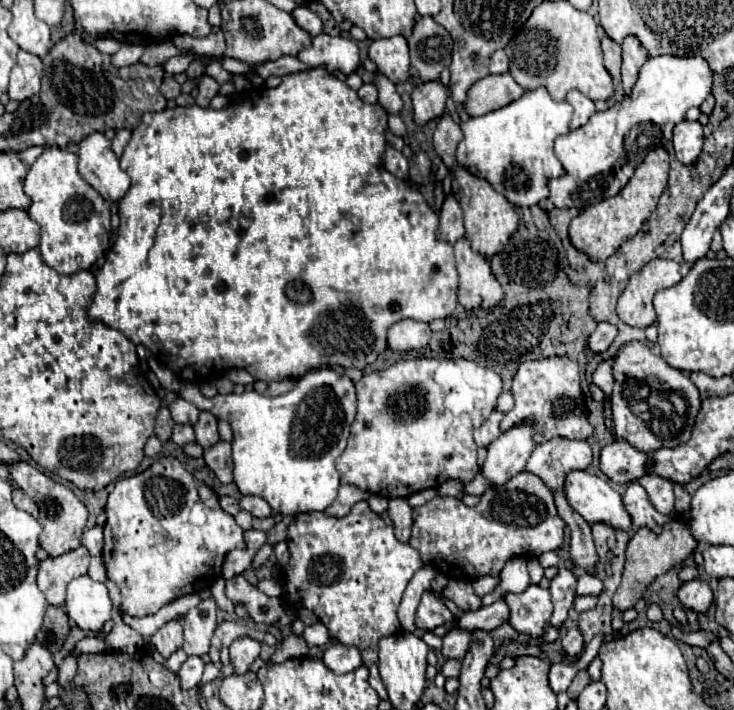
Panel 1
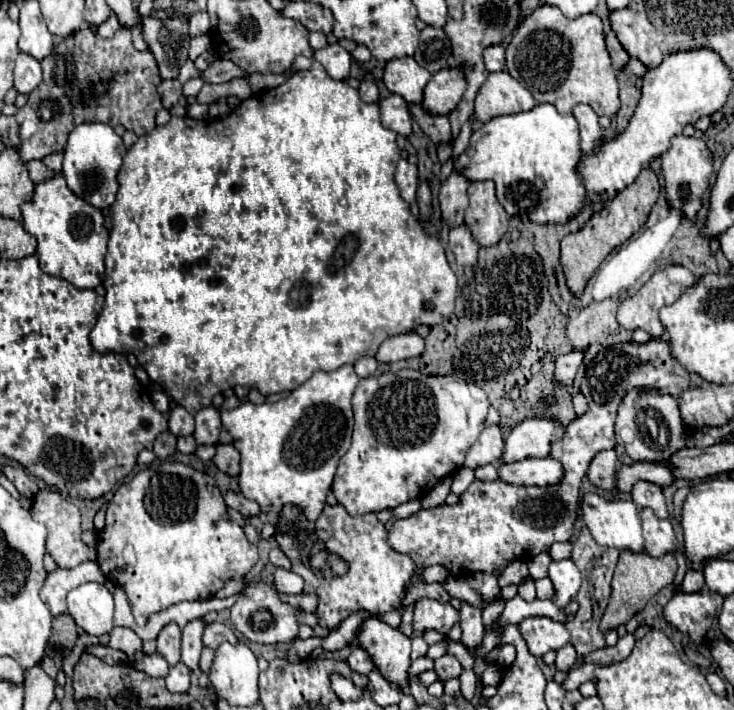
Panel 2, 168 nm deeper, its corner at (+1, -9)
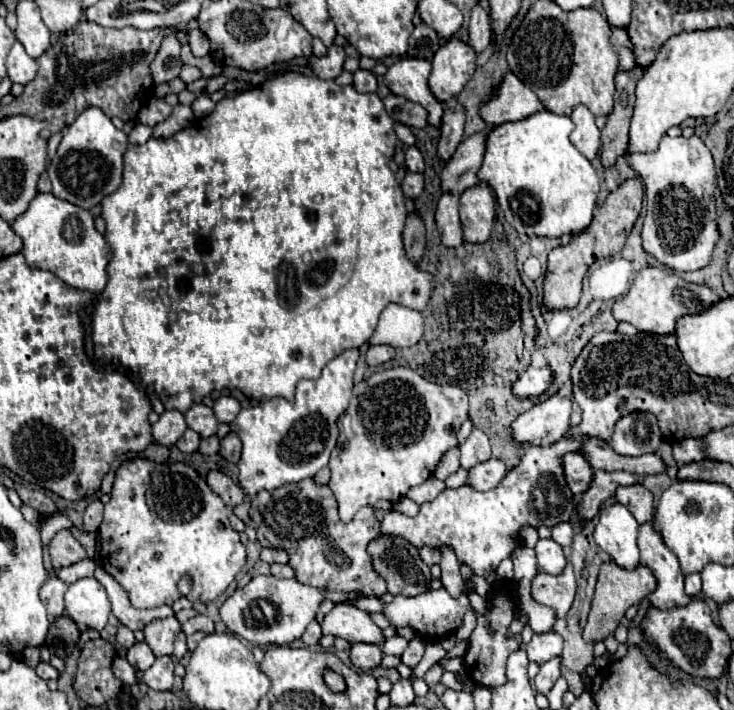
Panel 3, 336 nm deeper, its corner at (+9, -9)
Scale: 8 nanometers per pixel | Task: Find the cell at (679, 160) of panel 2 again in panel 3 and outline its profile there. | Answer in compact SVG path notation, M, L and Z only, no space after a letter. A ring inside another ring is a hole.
M664 136L656 152L630 154L626 160L638 172L646 188L646 220L642 230L646 252L678 272L704 268L718 240L712 198L716 180L710 150L698 136Z

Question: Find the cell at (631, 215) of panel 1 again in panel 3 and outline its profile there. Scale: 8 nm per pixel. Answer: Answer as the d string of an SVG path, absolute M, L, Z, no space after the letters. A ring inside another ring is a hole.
M628 178L618 186L618 190L610 192L598 210L594 210L592 224L582 230L580 234L574 234L572 240L566 246L558 246L548 254L548 272L544 278L544 306L546 308L576 308L580 300L582 290L582 278L588 270L588 266L598 260L612 254L618 254L640 214L644 200L644 186L640 178Z

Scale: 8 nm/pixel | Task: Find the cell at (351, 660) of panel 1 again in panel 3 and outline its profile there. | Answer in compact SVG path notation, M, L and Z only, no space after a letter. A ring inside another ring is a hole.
M354 644L350 652L350 660L360 670L372 670L380 666L382 660L382 648L374 644Z

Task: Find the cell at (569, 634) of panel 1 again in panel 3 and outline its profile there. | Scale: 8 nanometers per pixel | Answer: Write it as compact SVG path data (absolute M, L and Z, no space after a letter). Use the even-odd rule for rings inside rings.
M556 656L556 658L552 658L552 660L548 660L540 666L538 676L534 678L534 684L536 684L538 692L546 694L552 688L552 684L560 678L560 662L562 662L562 658Z

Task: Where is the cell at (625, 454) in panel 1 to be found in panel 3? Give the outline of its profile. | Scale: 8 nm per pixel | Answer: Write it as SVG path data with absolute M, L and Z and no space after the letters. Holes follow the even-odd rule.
M572 452L564 460L564 468L566 468L566 482L570 484L570 490L574 494L584 494L594 480L594 468L586 460L586 456L582 452Z

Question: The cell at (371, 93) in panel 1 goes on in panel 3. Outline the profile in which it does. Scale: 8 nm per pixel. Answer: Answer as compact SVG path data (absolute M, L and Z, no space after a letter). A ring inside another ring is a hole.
M356 70L354 72L354 88L362 94L366 92L376 92L378 84L376 84L376 76L370 70Z

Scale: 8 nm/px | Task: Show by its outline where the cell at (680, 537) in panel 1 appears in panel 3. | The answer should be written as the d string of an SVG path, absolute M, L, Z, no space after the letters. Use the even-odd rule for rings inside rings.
M604 562L600 566L600 576L598 576L598 584L596 584L594 600L592 600L592 610L588 614L588 624L584 628L584 640L598 642L598 640L604 640L608 634L614 634L614 630L618 628L626 610L630 606L640 604L640 600L646 598L650 592L654 592L656 586L658 586L656 576L648 566L638 566L634 570L626 570L626 568L618 566L616 562Z

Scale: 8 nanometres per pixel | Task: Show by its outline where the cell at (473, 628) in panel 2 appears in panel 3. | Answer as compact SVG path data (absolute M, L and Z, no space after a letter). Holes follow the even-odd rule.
M440 548L440 552L442 552L442 562L440 562L442 584L452 598L460 598L462 592L466 590L464 580L460 576L460 562L454 556L454 552L450 552L450 548Z

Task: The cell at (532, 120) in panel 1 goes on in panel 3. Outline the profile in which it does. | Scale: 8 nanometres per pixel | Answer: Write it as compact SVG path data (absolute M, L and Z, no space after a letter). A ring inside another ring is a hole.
M540 110L528 118L500 124L488 134L484 162L478 170L478 178L496 192L498 206L518 232L524 232L528 236L558 238L562 234L582 232L590 224L600 186L590 162L570 142L572 130L574 124L568 116L556 116L548 110Z

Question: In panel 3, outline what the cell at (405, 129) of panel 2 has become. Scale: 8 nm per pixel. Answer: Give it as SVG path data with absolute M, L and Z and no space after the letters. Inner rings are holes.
M396 122L394 124L394 132L396 132L396 136L404 142L404 144L408 144L408 146L412 146L414 144L414 134L412 134L412 130L408 128L408 126L404 126L404 124L400 124L400 122Z

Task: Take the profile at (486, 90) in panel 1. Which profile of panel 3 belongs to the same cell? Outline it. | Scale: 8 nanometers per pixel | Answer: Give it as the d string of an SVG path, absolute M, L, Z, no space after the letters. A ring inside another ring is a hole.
M512 72L504 76L498 88L494 88L490 100L480 106L480 116L488 126L522 120L544 106L530 88L526 88Z

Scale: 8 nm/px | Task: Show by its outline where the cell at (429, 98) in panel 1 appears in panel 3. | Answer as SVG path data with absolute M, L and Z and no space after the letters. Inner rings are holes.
M450 38L432 60L428 86L438 102L448 102L458 96L474 74L474 50L458 38Z

